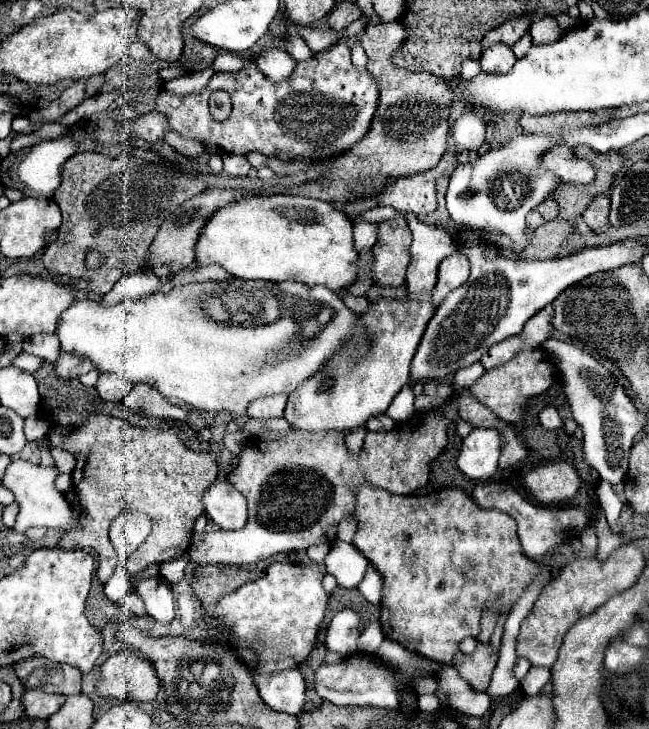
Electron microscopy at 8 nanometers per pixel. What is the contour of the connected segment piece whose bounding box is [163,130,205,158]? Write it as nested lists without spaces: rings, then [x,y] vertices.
[[[169,130],[169,132],[163,136],[163,142],[171,144],[179,154],[189,156],[189,158],[193,158],[193,156],[197,156],[197,154],[201,154],[201,152],[205,150],[205,146],[203,146],[203,144],[191,142],[191,140],[183,138],[181,134],[177,134],[177,132],[173,132],[173,130]]]

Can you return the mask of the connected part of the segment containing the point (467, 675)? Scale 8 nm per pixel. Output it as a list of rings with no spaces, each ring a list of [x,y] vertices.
[[[477,644],[475,652],[465,656],[461,664],[457,664],[457,672],[463,680],[471,684],[475,690],[485,690],[491,680],[491,672],[497,664],[497,654],[489,644]]]

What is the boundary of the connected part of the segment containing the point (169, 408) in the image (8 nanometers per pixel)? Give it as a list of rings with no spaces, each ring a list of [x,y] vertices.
[[[135,384],[133,390],[123,398],[123,404],[129,410],[145,414],[145,416],[173,418],[173,420],[187,422],[196,431],[207,426],[204,419],[200,419],[200,421],[190,419],[183,408],[171,404],[165,396],[161,396],[157,390],[153,390],[151,386],[145,386],[145,384]]]

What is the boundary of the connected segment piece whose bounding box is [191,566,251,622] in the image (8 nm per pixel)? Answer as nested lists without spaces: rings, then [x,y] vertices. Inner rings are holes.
[[[197,566],[195,578],[193,578],[193,594],[201,600],[203,612],[209,616],[209,620],[215,620],[215,604],[217,600],[237,590],[239,586],[247,584],[251,580],[249,570],[239,566]]]

